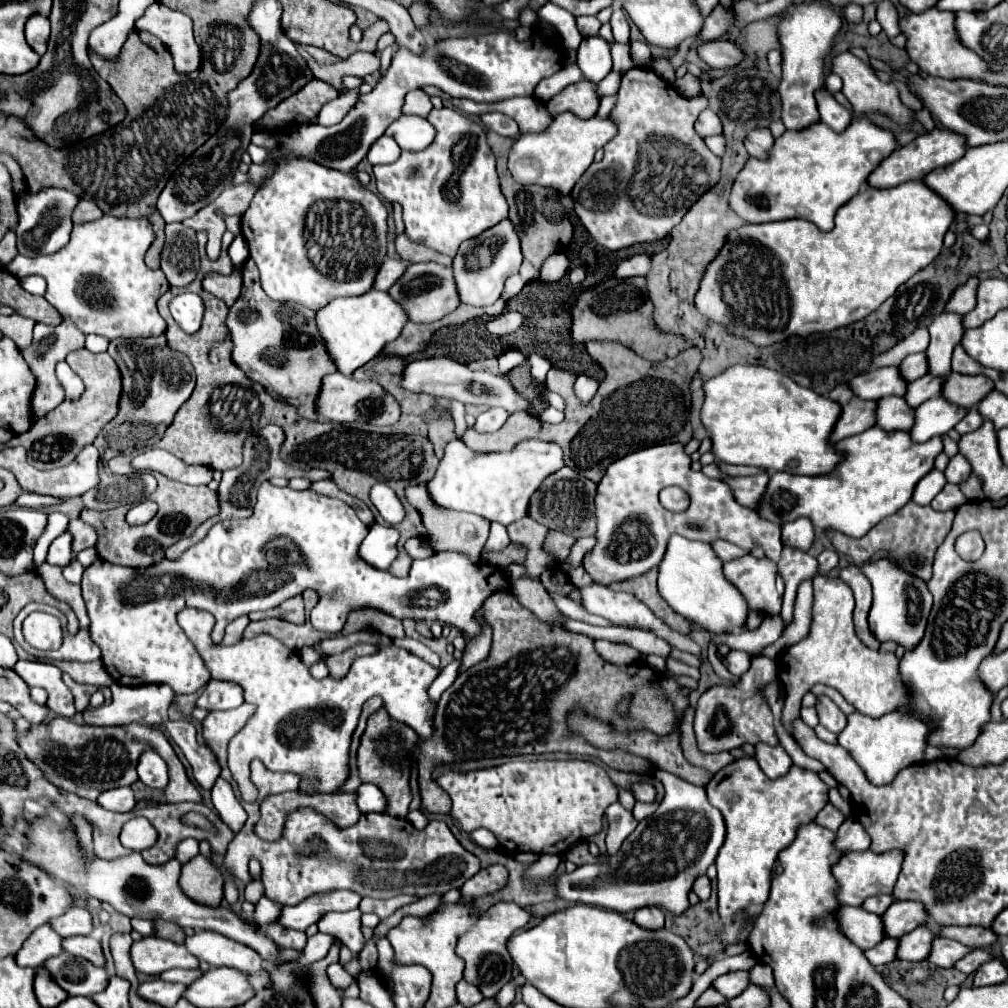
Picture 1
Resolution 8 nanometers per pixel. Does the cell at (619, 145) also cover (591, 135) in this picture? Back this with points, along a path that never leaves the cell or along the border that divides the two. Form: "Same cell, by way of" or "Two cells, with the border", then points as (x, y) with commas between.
Two cells, with the border (601, 151), (617, 134), (617, 126), (612, 122), (612, 119), (608, 118)

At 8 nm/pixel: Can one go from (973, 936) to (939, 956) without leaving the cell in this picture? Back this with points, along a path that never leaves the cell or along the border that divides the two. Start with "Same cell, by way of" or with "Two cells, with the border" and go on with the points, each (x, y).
Two cells, with the border (943, 935), (946, 938), (954, 939), (955, 941), (958, 941), (959, 943), (966, 945), (967, 947), (969, 947), (969, 949), (972, 950)

